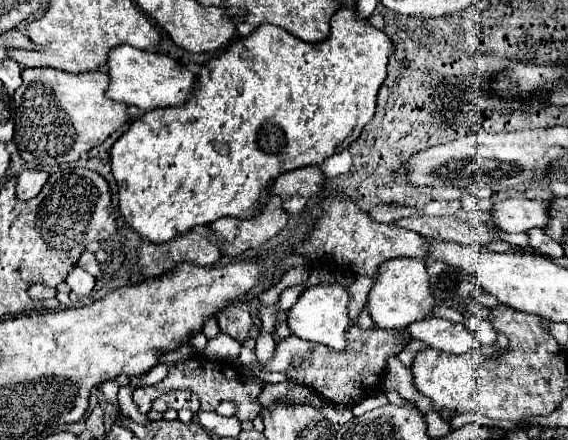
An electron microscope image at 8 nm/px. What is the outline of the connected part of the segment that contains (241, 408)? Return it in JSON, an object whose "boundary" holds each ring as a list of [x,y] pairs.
{"boundary":[[[191,357],[191,359],[185,359],[185,361],[179,361],[171,367],[171,373],[155,383],[155,385],[145,385],[145,387],[135,387],[133,389],[133,401],[137,403],[139,411],[141,413],[149,413],[151,409],[151,403],[165,395],[165,393],[171,393],[171,391],[177,391],[177,389],[189,389],[189,391],[195,391],[201,399],[201,409],[203,411],[215,411],[219,407],[221,401],[231,401],[237,405],[237,419],[239,421],[253,421],[257,415],[261,415],[261,405],[259,405],[259,391],[261,391],[261,381],[249,381],[237,365],[229,363],[229,361],[211,361],[211,359],[205,359],[205,357]]]}

